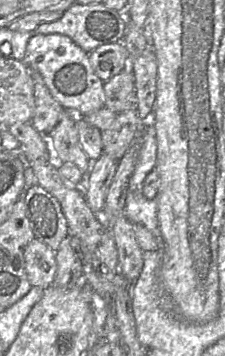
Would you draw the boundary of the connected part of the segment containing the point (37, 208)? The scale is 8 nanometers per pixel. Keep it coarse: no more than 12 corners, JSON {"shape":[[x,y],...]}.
{"shape":[[38,184],[23,194],[35,238],[57,251],[68,236],[59,201]]}

